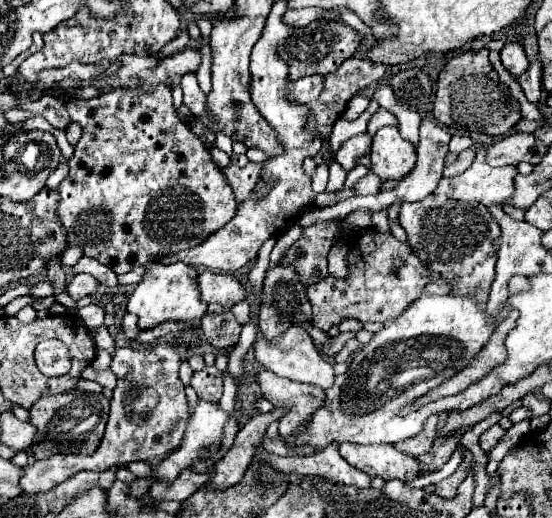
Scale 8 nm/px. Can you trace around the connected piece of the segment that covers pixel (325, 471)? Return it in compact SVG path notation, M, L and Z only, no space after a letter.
M330 444L324 450L312 454L312 456L278 456L274 452L268 452L260 448L254 454L254 462L258 464L270 464L272 468L278 468L284 474L310 474L310 476L324 476L328 480L334 480L344 486L356 486L360 490L370 488L372 478L364 474L358 468L352 468L340 454L338 444Z

